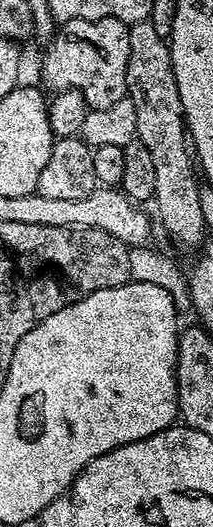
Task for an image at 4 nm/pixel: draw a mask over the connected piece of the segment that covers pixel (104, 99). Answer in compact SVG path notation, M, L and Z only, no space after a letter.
M115 17L95 21L72 19L61 22L54 36L49 38L47 45L50 46L42 57L41 84L50 91L60 89L80 91L91 109L112 107L112 103L120 103L120 99L127 97L129 34L127 22Z

